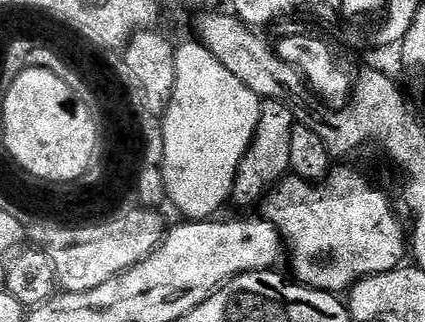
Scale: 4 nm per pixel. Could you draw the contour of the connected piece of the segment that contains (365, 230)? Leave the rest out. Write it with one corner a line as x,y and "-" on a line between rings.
334,167
320,182
300,180
290,174
263,197
260,208
260,215
277,229
287,245
287,260
293,263
292,279
307,288
341,294
366,276
398,267
407,256
407,232
401,229
392,202
363,173
353,168

